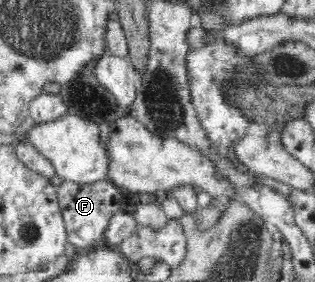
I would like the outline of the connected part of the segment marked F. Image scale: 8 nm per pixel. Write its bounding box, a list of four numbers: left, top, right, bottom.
[58,180,127,249]

